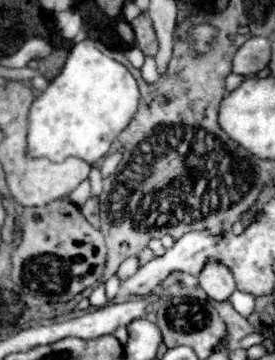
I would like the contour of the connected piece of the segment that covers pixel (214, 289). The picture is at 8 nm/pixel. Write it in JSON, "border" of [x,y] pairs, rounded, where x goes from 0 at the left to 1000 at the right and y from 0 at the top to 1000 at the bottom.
{"border":[[[778,717],[749,722],[749,739],[720,761],[720,783],[771,833],[829,833],[836,817],[858,806],[844,756]]]}

